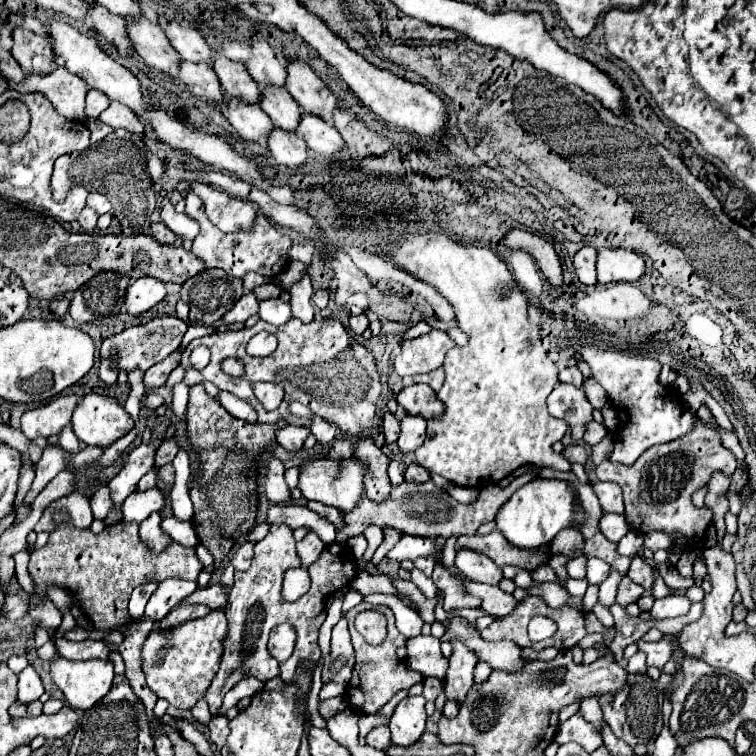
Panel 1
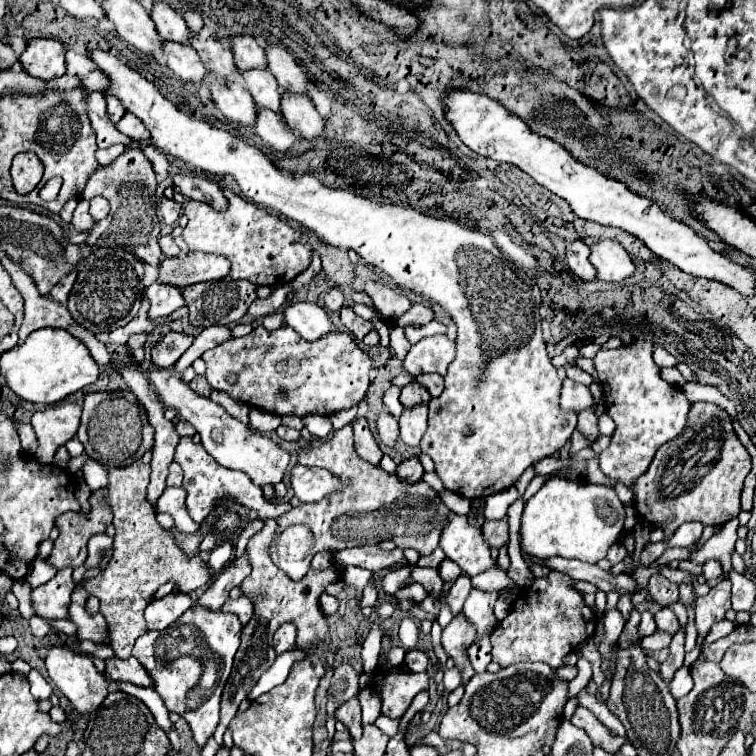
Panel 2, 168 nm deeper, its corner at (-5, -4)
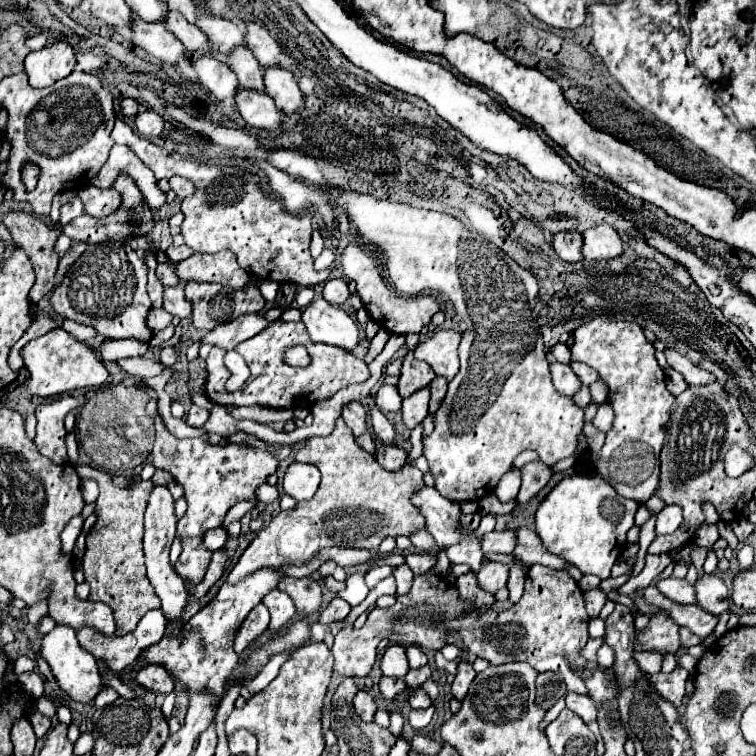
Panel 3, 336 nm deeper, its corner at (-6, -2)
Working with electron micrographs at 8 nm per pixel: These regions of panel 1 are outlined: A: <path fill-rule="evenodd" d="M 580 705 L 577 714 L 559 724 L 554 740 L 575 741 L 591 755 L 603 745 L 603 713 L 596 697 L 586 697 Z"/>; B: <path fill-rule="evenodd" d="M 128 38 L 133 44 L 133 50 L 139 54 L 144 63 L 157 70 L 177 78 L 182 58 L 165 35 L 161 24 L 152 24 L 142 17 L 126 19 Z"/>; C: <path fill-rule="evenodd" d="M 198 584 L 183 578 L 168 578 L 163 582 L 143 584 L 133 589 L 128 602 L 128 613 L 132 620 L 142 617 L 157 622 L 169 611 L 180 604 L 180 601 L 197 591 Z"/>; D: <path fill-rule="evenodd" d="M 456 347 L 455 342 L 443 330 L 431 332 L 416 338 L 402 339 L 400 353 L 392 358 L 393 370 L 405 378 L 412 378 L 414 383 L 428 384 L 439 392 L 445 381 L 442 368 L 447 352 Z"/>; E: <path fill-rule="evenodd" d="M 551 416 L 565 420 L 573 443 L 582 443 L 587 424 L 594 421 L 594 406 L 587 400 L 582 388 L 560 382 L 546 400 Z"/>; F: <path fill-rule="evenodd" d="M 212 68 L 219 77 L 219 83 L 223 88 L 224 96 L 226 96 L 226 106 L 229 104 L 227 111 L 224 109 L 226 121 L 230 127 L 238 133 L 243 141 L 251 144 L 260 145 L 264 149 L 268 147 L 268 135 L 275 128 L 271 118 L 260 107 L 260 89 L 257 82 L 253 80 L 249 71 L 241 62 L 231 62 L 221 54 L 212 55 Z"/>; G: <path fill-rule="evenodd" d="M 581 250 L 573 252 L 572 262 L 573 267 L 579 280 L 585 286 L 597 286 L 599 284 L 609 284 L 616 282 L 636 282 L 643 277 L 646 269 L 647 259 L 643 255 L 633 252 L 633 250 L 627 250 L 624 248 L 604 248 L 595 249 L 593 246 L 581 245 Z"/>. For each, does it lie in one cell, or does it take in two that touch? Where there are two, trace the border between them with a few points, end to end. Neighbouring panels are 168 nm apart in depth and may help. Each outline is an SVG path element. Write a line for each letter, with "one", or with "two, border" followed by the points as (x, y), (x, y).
A: two, border (577, 714), (588, 721), (601, 735)
B: one
C: two, border (158, 583), (146, 601), (143, 610), (144, 616)
D: two, border (441, 367), (415, 375), (412, 378)
E: one
F: two, border (227, 100), (237, 98), (245, 103), (259, 104)
G: two, border (598, 249), (595, 257), (596, 280), (598, 282)

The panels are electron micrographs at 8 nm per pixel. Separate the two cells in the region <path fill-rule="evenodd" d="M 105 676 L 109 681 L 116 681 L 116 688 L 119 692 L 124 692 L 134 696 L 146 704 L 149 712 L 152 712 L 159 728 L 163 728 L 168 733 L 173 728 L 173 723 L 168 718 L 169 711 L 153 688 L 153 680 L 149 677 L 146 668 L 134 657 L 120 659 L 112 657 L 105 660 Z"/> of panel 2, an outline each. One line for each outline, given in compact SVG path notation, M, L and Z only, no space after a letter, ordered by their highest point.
M112 657L105 660L105 676L109 681L130 682L143 687L153 687L153 680L146 668L134 657L120 659Z
M116 682L116 688L118 688L119 692L134 696L137 700L144 702L149 712L152 712L152 715L154 715L158 727L163 728L164 732L168 733L173 728L173 723L168 718L169 711L163 699L156 693L153 687L138 686L130 682Z

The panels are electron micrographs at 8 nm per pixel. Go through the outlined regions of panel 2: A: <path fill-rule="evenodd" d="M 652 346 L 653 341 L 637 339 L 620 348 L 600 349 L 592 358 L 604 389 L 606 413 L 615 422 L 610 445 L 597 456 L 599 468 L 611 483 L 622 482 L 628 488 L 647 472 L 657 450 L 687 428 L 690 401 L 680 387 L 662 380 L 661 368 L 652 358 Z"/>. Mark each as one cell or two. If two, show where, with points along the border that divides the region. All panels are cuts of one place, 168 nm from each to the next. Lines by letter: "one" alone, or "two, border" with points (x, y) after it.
A: one

